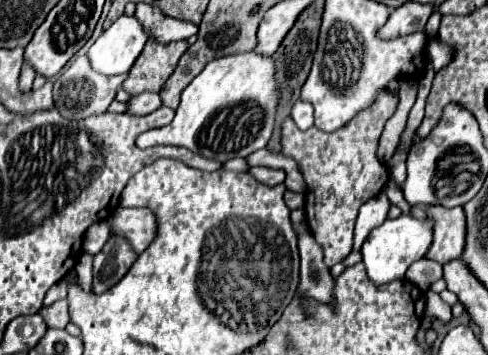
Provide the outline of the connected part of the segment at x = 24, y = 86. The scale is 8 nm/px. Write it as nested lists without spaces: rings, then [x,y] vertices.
[[[23,64],[21,68],[21,76],[19,76],[19,92],[29,92],[31,90],[31,84],[33,84],[33,78],[35,78],[35,72],[31,72],[31,68],[27,68],[27,64]]]

